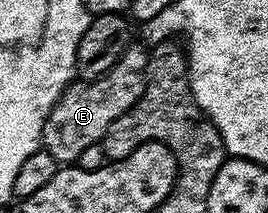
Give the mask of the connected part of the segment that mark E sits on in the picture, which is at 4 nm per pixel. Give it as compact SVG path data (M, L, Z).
M130 44L115 68L111 68L111 72L90 82L77 80L69 85L61 93L61 99L53 105L43 124L41 146L44 150L58 164L73 164L85 149L98 145L110 124L119 120L119 116L127 113L140 100L141 93L145 90L148 63L149 50Z

